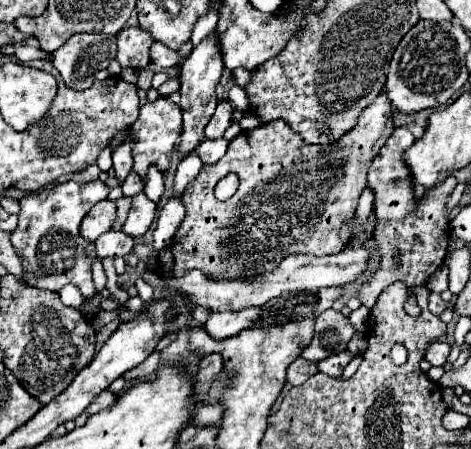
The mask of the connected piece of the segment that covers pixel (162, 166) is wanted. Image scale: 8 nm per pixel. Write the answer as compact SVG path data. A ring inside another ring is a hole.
M158 98L156 102L146 102L140 108L140 116L134 122L134 126L130 126L126 130L126 138L134 138L134 146L132 146L132 158L134 158L134 166L132 170L144 180L146 178L146 170L156 164L158 170L162 170L162 174L168 172L170 168L170 156L174 152L176 140L182 134L182 110L178 104L170 102L168 98Z

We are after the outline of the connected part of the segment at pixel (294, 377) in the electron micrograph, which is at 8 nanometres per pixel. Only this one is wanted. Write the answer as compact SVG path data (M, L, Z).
M298 358L290 364L288 368L288 384L298 386L304 384L310 376L314 376L314 372L318 372L318 366L306 358Z

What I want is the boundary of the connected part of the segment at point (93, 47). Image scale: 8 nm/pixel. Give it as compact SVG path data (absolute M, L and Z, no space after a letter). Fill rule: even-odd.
M74 34L66 44L50 54L50 62L68 88L88 90L94 84L92 74L108 68L114 60L114 44L116 38L110 40L104 34Z

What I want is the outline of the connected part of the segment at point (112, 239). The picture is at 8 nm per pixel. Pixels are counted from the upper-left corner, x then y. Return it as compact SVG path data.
M106 232L94 244L98 258L106 258L106 256L116 258L116 256L128 256L132 252L134 240L124 232Z

